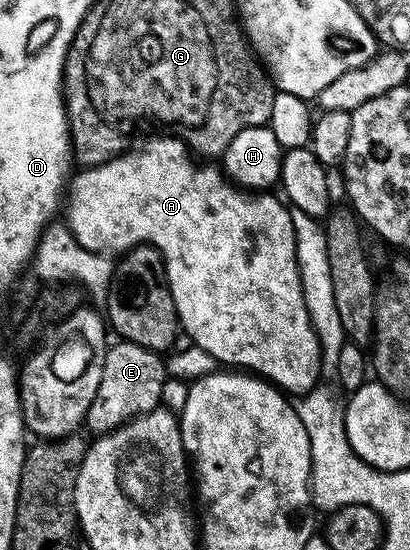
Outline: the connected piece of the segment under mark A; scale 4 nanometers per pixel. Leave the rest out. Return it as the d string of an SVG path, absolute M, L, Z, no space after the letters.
M159 134L152 140L144 142L140 148L132 147L130 150L119 153L112 160L107 160L95 168L83 168L76 171L70 177L69 187L65 192L65 223L71 233L90 252L104 254L125 254L131 248L139 244L152 244L163 255L163 265L167 271L167 289L173 294L175 309L179 315L179 323L182 331L191 339L194 347L205 350L220 365L234 366L239 370L246 370L264 380L270 380L276 388L284 393L302 394L310 392L320 383L319 372L324 371L323 351L319 345L319 339L309 318L309 310L305 306L305 294L301 290L301 274L297 266L297 250L295 249L295 231L293 230L293 218L291 208L278 195L268 194L263 190L244 190L236 186L225 175L222 167L211 162L203 162L198 168L196 157L190 148L178 135Z

